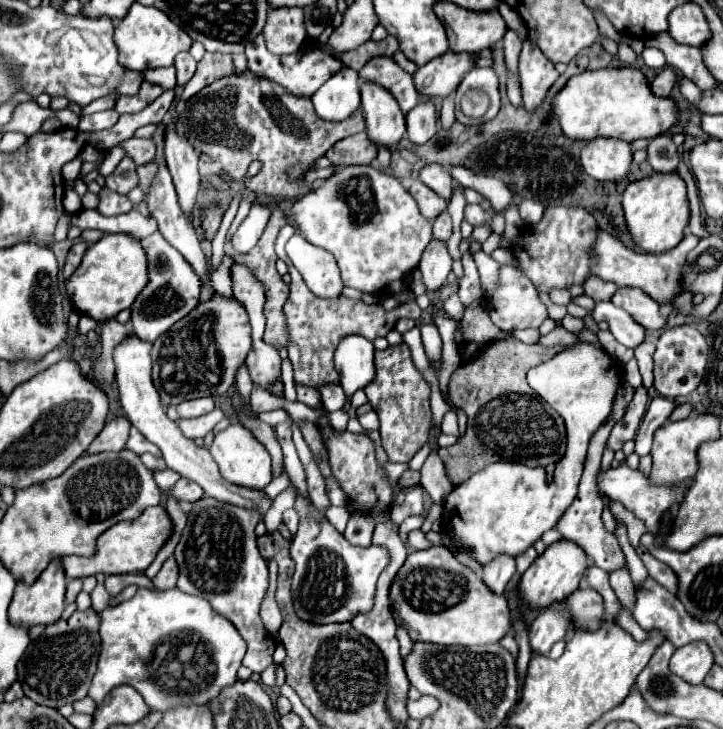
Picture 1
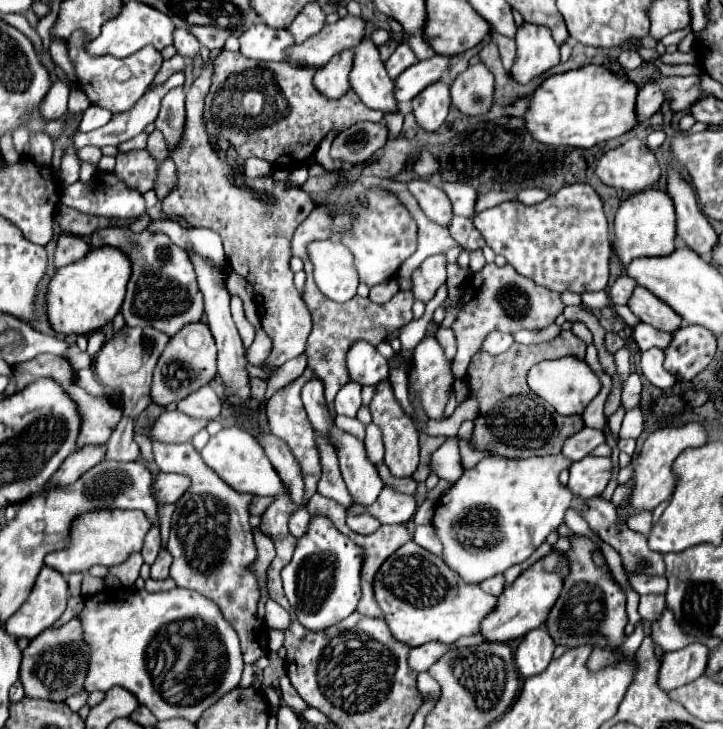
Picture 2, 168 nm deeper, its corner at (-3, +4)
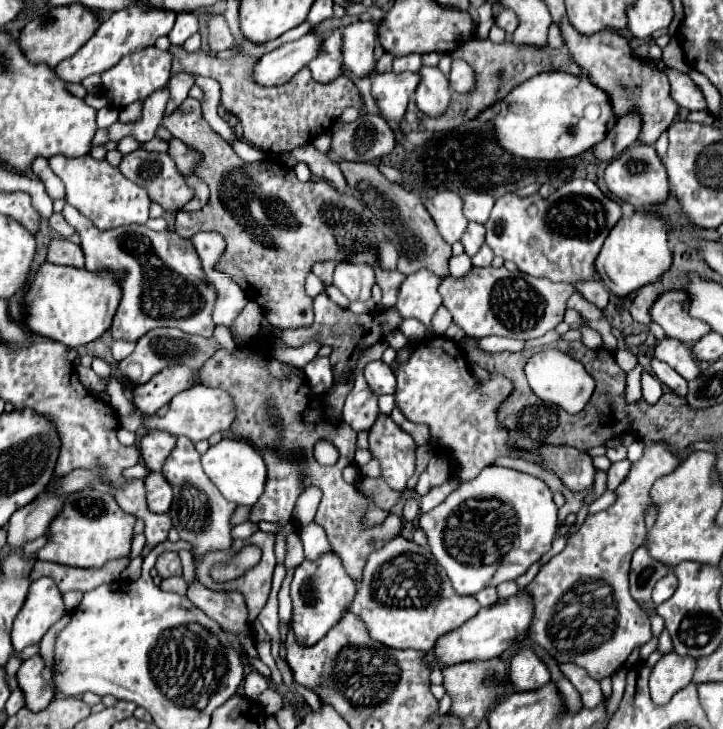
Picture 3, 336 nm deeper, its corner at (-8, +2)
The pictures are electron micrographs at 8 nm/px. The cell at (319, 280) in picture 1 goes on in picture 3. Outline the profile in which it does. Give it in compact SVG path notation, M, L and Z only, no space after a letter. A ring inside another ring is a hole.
M338 263L334 271L334 285L350 301L368 301L376 283L374 269L362 263Z

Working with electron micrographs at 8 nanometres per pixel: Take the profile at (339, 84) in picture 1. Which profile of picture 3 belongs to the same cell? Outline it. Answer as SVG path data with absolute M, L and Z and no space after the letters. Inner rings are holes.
M330 29L320 43L318 55L308 63L312 77L320 83L328 83L332 79L336 79L340 75L340 67L342 67L342 51L340 51L340 43L342 43L342 33L340 29Z

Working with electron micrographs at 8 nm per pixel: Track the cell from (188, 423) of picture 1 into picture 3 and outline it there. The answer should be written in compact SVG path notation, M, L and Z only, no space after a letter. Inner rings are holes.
M150 431L140 441L140 455L150 471L162 471L164 459L170 455L172 447L176 443L176 437L172 437L166 431Z

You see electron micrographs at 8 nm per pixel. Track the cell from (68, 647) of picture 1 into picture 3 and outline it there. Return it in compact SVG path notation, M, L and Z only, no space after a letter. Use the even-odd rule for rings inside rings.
M40 655L28 659L22 663L18 669L18 687L24 693L24 705L30 711L42 711L48 707L48 703L54 697L54 687L46 685L42 679L42 669L44 669L44 659Z

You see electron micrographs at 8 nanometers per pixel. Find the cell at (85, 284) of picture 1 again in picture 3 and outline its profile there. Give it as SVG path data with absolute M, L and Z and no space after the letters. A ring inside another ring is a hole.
M44 261L24 295L24 323L32 335L64 343L68 349L78 349L110 329L118 303L120 283L110 273L88 273L86 269Z

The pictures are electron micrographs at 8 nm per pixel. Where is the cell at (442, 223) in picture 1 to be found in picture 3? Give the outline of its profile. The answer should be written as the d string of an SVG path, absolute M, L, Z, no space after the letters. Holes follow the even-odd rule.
M470 223L460 241L462 241L462 245L464 245L464 249L466 249L466 253L468 253L470 257L476 255L478 249L482 247L482 243L484 243L484 225L480 225L480 223Z

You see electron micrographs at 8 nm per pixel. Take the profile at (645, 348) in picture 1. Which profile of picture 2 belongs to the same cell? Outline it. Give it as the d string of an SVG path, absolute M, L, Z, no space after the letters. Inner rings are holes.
M651 347L651 349L643 351L641 353L641 371L647 377L647 381L651 381L655 387L669 389L669 387L673 387L675 377L663 369L663 359L665 359L665 355L661 349Z

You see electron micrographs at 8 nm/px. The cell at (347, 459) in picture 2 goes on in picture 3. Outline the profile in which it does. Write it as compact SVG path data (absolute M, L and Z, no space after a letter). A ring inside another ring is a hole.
M368 499L368 511L366 511L366 515L364 515L364 523L366 525L374 525L374 523L382 523L384 521L384 517L388 515L388 511L382 511L382 509L378 509L370 499Z

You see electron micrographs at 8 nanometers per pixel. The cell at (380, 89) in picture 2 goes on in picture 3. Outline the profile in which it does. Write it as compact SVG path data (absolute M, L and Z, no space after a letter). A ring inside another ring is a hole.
M354 21L342 27L342 55L344 65L356 75L374 77L374 47L376 47L376 25L370 21Z

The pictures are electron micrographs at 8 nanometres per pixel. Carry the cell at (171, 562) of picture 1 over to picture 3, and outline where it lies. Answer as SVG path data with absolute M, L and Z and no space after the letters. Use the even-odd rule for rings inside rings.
M164 551L158 555L156 569L160 577L172 577L172 575L182 575L182 563L176 551Z

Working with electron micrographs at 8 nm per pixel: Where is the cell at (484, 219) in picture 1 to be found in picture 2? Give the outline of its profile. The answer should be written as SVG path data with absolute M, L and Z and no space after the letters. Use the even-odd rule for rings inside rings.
M575 183L559 189L549 195L543 203L525 207L519 201L505 201L497 207L481 211L473 219L479 233L485 237L487 245L507 259L523 277L533 279L537 285L543 285L551 291L563 293L585 293L585 291L601 291L609 283L609 257L611 257L611 241L609 241L609 225L603 213L603 203L591 185Z

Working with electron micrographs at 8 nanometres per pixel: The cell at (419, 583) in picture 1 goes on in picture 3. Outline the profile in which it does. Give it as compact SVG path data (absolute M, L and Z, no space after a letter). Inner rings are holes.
M398 535L380 547L380 551L368 555L350 611L360 617L376 643L384 643L392 649L430 651L440 635L474 617L480 611L480 605L474 597L456 595L448 575L444 575L444 569L426 547Z

